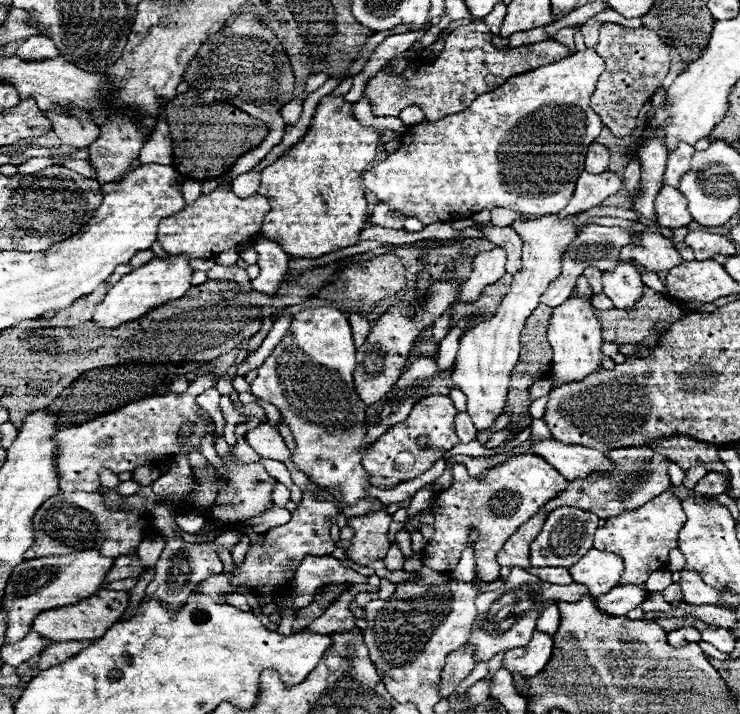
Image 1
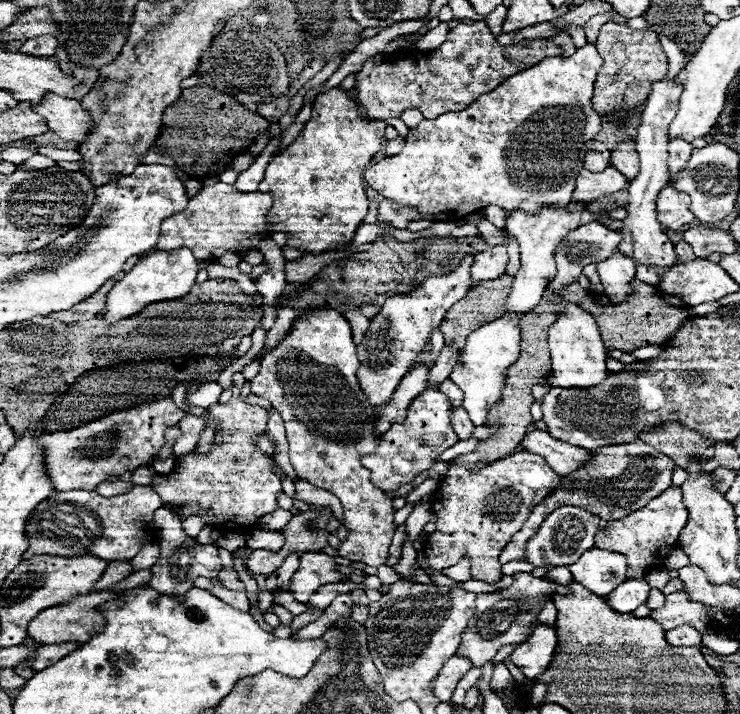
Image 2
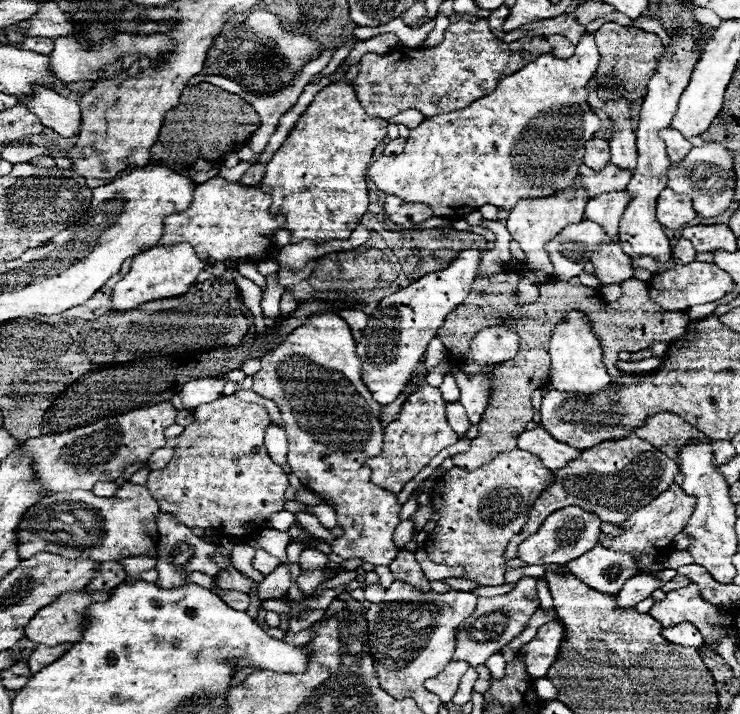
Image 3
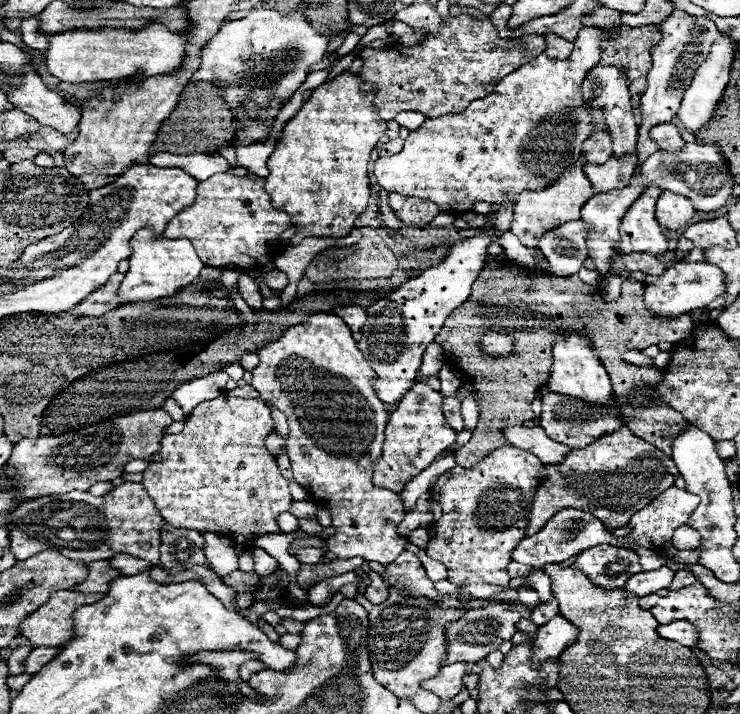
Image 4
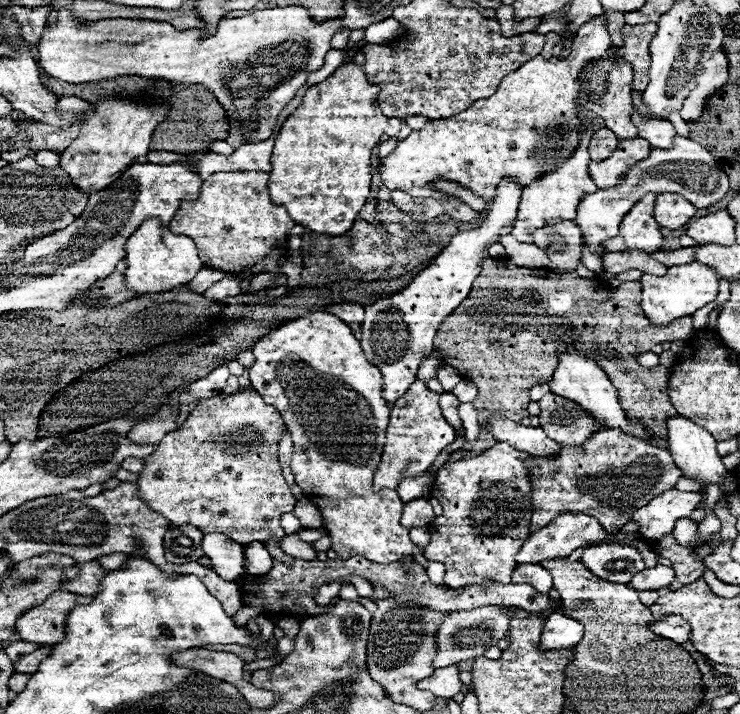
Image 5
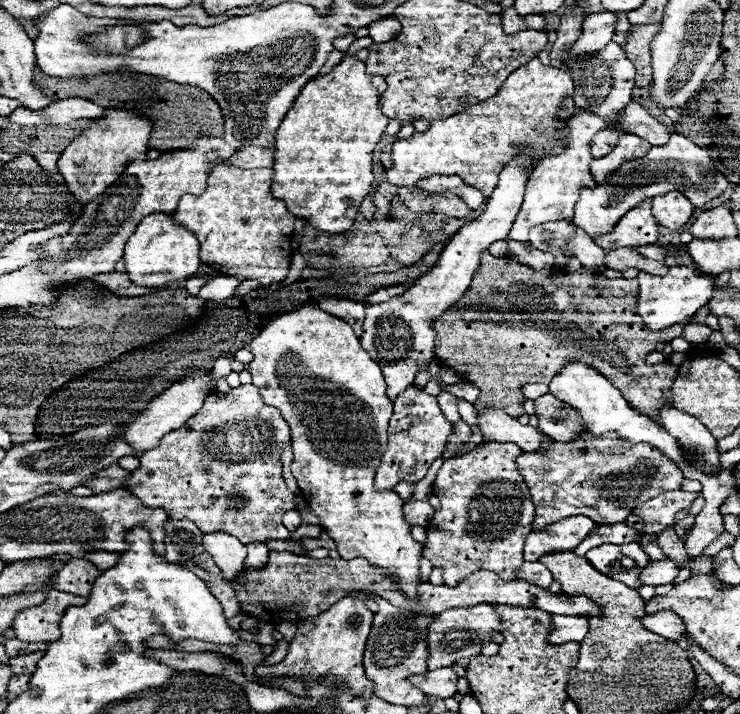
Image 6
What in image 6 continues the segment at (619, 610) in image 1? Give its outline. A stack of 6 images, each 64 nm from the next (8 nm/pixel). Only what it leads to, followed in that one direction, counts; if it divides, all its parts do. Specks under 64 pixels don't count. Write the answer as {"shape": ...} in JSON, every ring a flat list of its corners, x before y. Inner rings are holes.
{"shape":[[666,558,666,560,650,562,646,568,642,568,638,578,642,586,662,586,662,584,672,584,676,576,678,576,676,562]]}

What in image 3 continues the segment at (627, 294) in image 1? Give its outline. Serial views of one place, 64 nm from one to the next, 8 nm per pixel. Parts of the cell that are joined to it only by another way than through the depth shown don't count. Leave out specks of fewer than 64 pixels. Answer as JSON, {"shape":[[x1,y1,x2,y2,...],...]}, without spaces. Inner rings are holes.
{"shape":[[618,240,608,246,600,246,598,252,592,256,592,264,596,268,596,276,604,286,608,284,622,284,624,280,632,278,632,268,630,268,632,258,622,252,622,246]]}

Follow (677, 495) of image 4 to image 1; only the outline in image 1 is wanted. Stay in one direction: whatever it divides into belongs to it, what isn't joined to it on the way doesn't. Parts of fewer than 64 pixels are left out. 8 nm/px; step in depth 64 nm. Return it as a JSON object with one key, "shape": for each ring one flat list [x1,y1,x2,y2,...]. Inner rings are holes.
{"shape":[[662,492,648,504,622,512,620,516,612,516,606,520,604,528,598,528,594,534,594,548,602,552,614,552,624,560,624,572,620,576,618,586,636,584,646,588,644,582,652,572,664,570,668,564,668,554,678,548,678,532,684,526,686,516,680,506,680,500,674,498,670,492]]}

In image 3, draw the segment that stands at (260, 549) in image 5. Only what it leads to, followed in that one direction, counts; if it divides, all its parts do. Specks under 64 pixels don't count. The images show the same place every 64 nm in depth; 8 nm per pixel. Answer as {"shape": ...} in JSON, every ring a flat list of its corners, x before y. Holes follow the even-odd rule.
{"shape":[[256,550,256,556,254,556,254,560,252,560,252,566,258,570,258,572,262,572,264,576,266,574,270,574,276,566,280,566,282,562,276,558,276,556,272,556,272,554,268,554,264,550]]}

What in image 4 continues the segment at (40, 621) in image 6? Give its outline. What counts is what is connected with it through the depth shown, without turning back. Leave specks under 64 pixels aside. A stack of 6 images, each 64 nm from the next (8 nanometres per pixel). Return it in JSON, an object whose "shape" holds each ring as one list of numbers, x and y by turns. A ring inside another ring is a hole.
{"shape":[[60,590,50,600,32,612,22,624,20,634,36,646,58,646,74,640,74,612,82,604,102,600,102,594,82,594,76,590]]}

